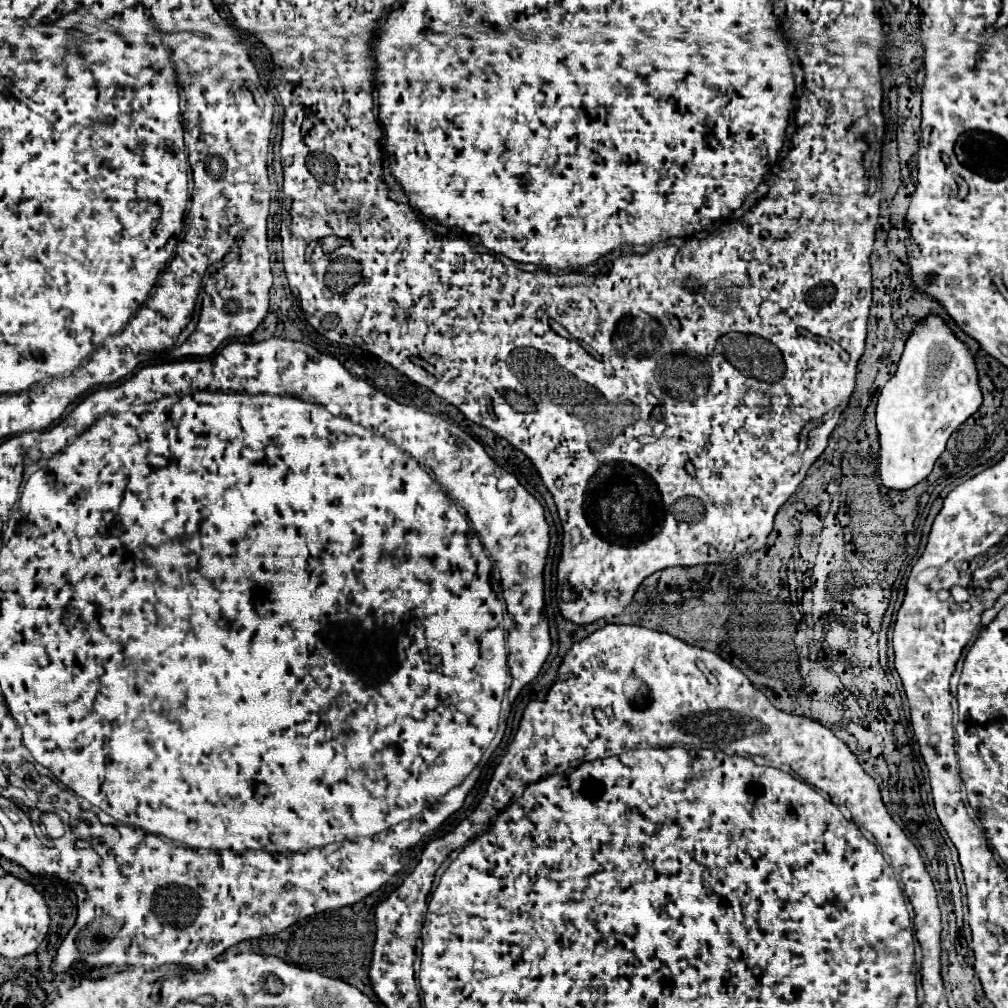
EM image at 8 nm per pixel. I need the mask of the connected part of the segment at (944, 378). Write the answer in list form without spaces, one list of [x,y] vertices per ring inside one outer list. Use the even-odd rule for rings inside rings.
[[[936,313],[914,323],[894,377],[884,385],[876,407],[880,435],[878,473],[890,489],[910,489],[932,471],[948,437],[982,405],[976,359],[950,325]]]

